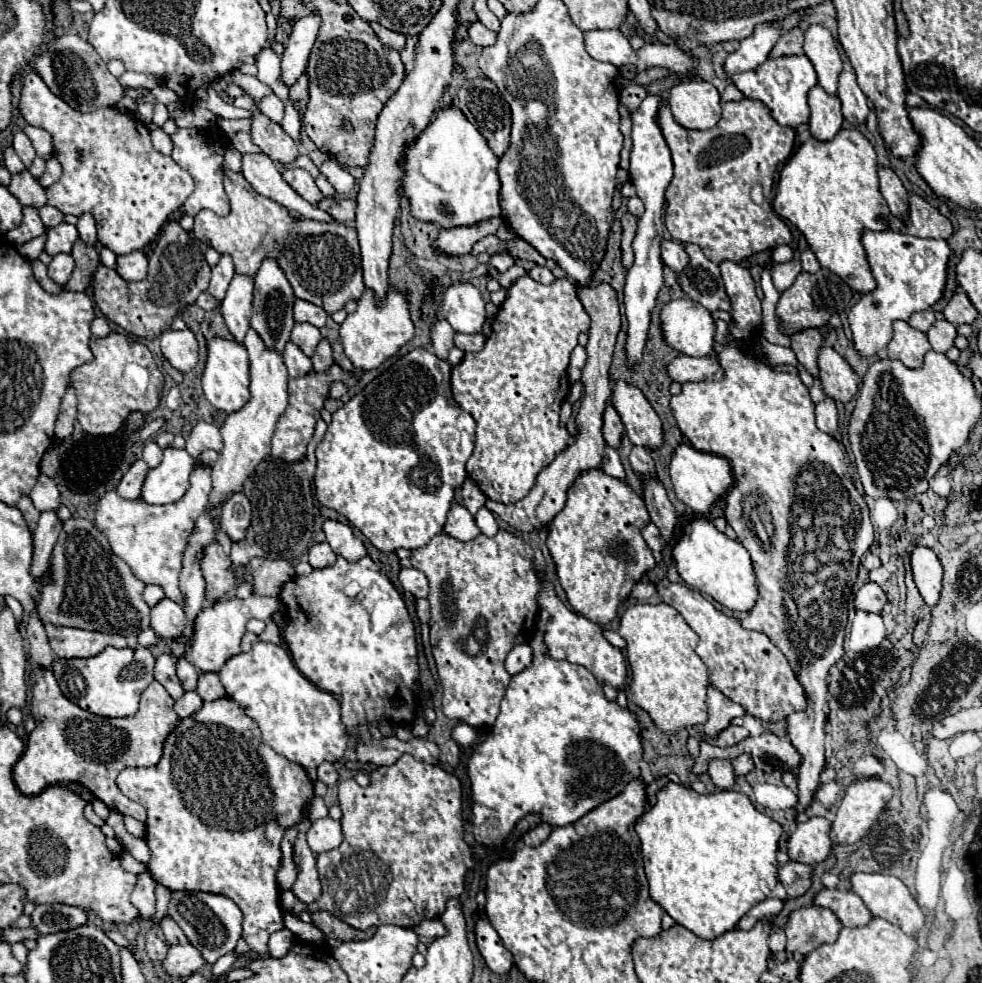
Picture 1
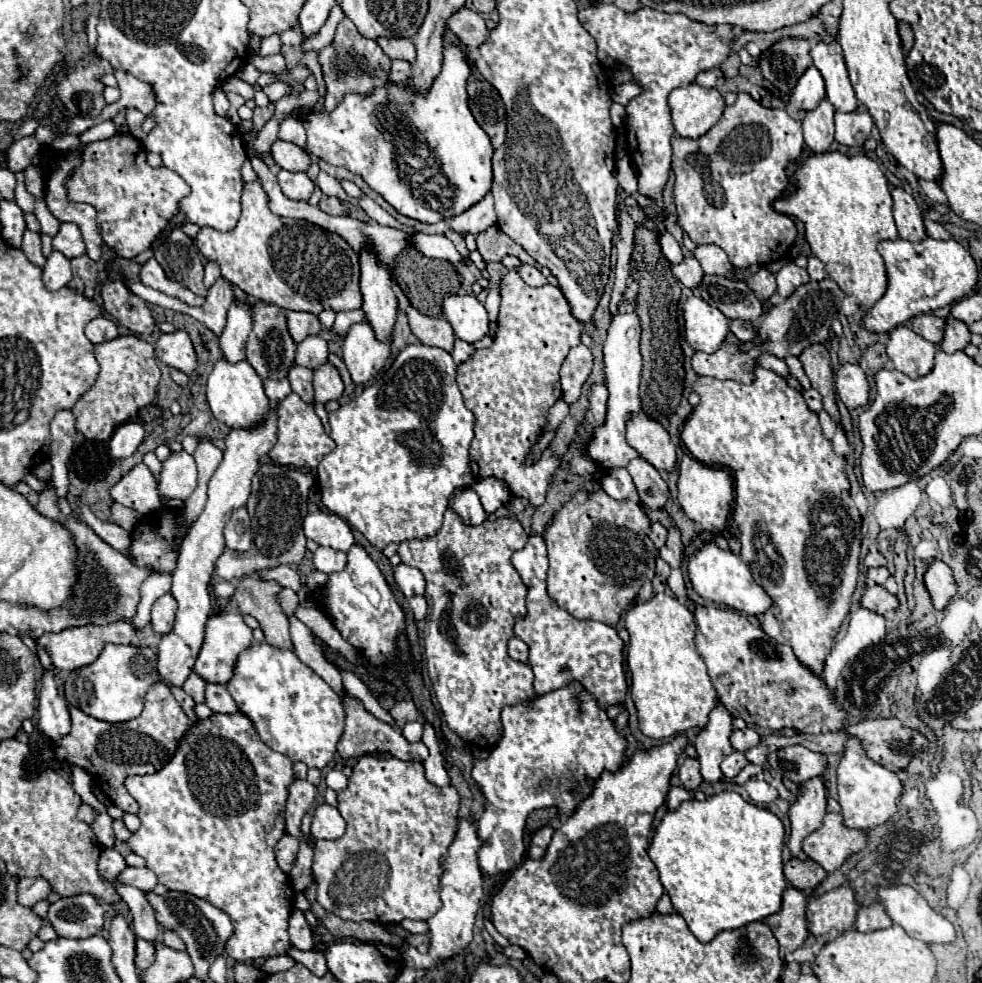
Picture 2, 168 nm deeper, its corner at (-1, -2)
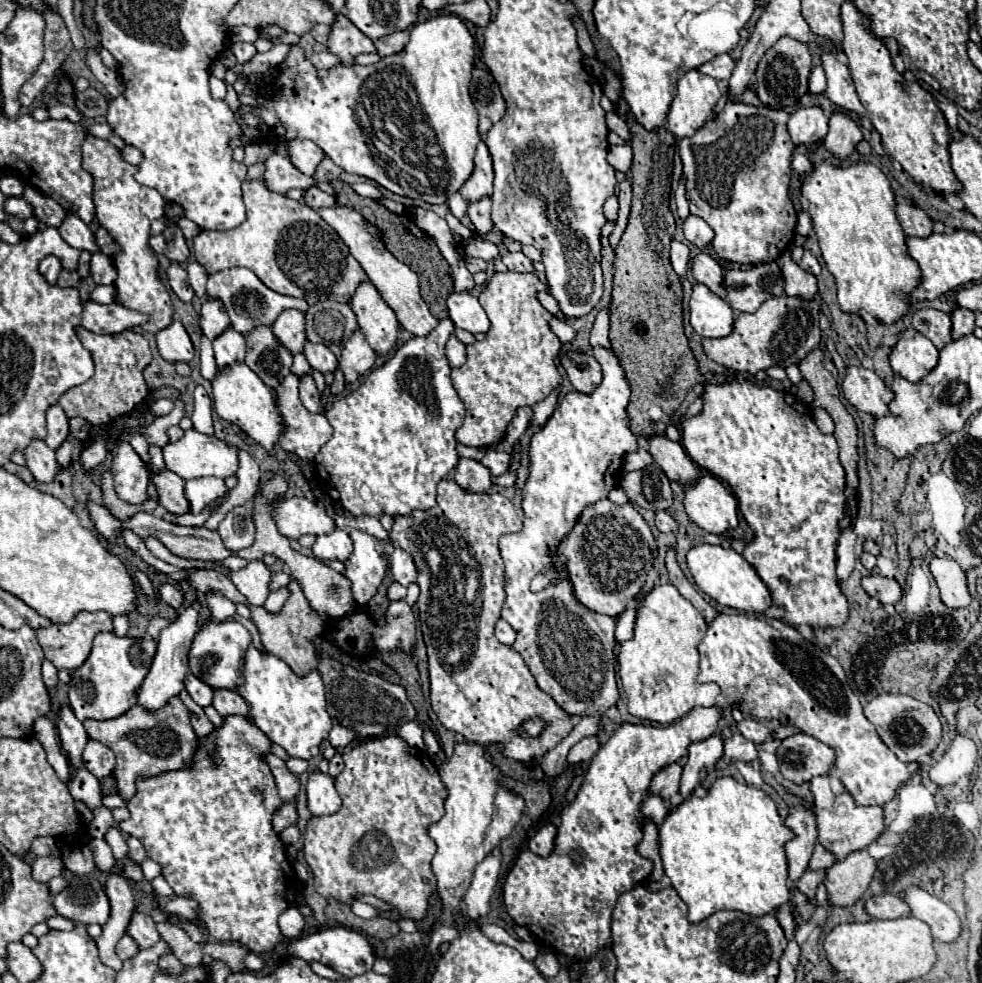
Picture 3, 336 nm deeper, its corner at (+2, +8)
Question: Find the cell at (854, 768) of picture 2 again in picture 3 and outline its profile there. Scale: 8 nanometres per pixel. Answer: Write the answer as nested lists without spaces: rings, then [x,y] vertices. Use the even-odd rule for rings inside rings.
[[[717,614],[699,642],[699,682],[715,682],[733,708],[747,706],[757,720],[777,718],[835,750],[835,768],[857,806],[885,806],[909,780],[907,766],[881,742],[863,716],[859,698],[847,684],[841,664],[803,636],[785,636],[771,624],[745,614]]]

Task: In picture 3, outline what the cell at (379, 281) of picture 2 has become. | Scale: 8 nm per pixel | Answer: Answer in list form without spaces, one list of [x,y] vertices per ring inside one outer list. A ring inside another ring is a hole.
[[[363,280],[351,298],[359,328],[377,354],[387,354],[397,342],[399,322],[391,306],[381,298],[373,282]]]

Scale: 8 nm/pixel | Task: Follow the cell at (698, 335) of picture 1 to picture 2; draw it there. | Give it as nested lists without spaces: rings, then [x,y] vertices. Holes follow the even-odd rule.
[[[690,296],[684,304],[686,340],[694,350],[712,354],[726,340],[730,320],[718,310],[706,304],[700,296]]]

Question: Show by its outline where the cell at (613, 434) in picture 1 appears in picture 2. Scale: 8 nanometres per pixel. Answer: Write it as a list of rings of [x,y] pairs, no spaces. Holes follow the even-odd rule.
[[[592,384],[588,388],[588,404],[590,404],[590,416],[594,418],[594,424],[602,424],[606,416],[606,400],[608,400],[608,390],[604,384]]]

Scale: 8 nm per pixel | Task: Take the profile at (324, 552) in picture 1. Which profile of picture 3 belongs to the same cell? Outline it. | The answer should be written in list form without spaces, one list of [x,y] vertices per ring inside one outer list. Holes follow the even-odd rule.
[[[337,528],[337,530],[333,530],[333,534],[317,536],[311,550],[313,550],[315,558],[321,562],[329,562],[329,560],[345,562],[349,558],[349,554],[353,552],[353,542],[351,542],[349,534],[345,534],[343,530]]]

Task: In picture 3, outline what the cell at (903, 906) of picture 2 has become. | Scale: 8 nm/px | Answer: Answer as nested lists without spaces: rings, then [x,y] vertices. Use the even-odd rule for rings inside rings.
[[[909,886],[901,892],[901,900],[911,908],[911,916],[929,924],[935,940],[953,942],[961,934],[957,914],[939,898],[927,894],[919,886]]]

